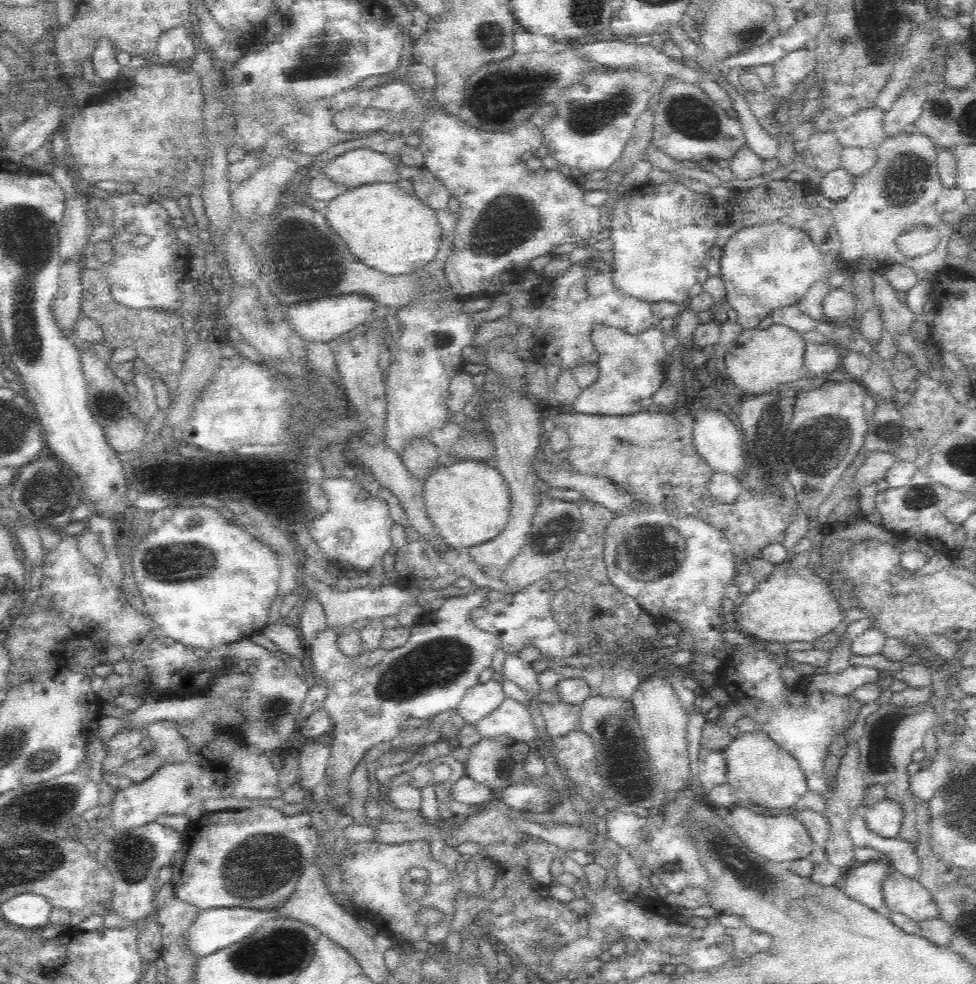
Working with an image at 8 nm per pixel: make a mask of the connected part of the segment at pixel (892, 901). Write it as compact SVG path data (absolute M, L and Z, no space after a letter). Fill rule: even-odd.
M890 865L882 882L882 894L887 910L902 913L921 923L928 918L938 918L940 913L930 892L916 878L900 874Z

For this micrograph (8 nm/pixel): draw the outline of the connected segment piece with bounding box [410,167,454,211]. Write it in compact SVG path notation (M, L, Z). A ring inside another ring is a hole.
M425 167L414 180L410 179L410 181L413 185L411 192L423 203L426 203L426 206L430 206L435 211L454 205L448 202L452 197L448 189L442 184L442 181L439 181Z

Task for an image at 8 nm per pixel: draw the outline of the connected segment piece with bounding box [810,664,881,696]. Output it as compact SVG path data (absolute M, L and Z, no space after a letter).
M849 664L842 672L838 674L815 674L810 676L811 688L846 696L853 694L856 688L868 684L868 682L877 682L881 672L867 666L856 666Z

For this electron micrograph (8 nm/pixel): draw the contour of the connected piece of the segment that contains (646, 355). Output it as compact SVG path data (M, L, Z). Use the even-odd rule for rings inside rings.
M600 324L593 326L590 335L594 348L599 352L599 375L590 386L582 389L572 404L574 410L582 414L608 416L626 416L641 410L652 410L652 406L646 409L640 406L640 402L644 398L652 398L665 382L670 356L664 349L664 331L660 325L632 335L623 329Z

